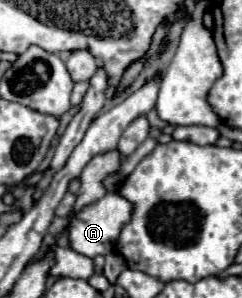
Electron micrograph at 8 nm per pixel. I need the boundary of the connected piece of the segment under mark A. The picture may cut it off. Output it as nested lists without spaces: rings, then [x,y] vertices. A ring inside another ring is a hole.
[[[109,192],[105,194],[99,202],[83,208],[79,212],[79,216],[75,216],[69,224],[69,240],[71,240],[71,248],[79,254],[85,254],[89,258],[99,256],[99,254],[109,254],[115,248],[115,240],[119,238],[119,232],[123,228],[123,224],[131,222],[131,212],[133,212],[133,204],[129,200],[125,200],[123,196],[119,196],[117,192]]]

